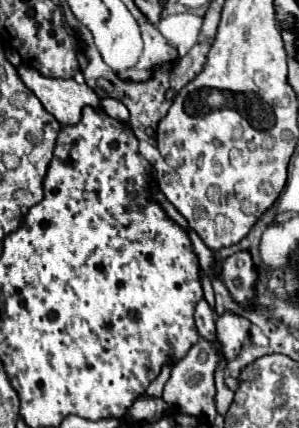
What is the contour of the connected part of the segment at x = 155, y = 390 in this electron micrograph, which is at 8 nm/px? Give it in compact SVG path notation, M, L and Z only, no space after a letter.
M171 364L165 366L165 370L161 370L161 374L149 384L149 388L145 390L147 398L161 398L161 392L163 392L163 386L165 386L165 382L169 378L169 372L171 372Z

